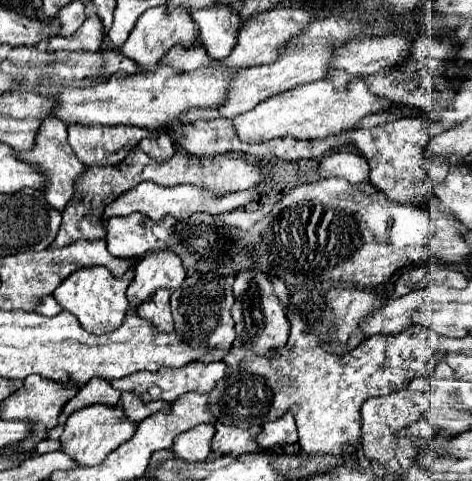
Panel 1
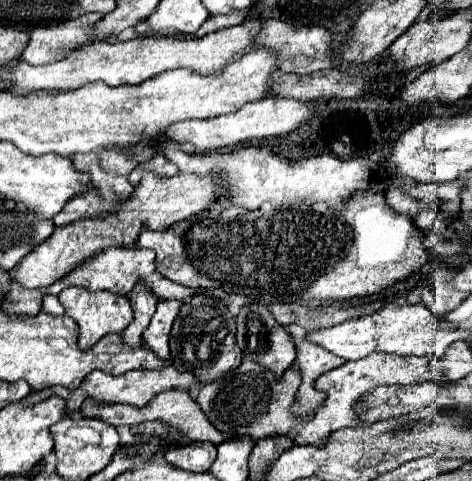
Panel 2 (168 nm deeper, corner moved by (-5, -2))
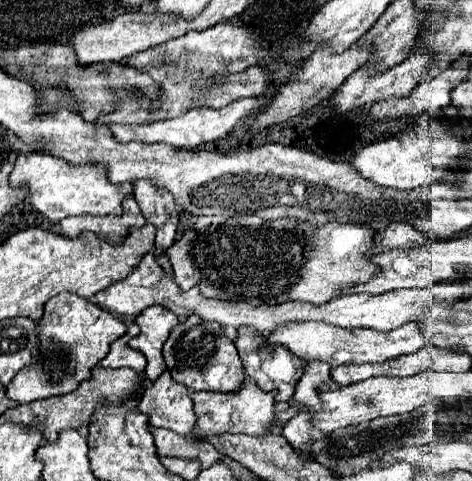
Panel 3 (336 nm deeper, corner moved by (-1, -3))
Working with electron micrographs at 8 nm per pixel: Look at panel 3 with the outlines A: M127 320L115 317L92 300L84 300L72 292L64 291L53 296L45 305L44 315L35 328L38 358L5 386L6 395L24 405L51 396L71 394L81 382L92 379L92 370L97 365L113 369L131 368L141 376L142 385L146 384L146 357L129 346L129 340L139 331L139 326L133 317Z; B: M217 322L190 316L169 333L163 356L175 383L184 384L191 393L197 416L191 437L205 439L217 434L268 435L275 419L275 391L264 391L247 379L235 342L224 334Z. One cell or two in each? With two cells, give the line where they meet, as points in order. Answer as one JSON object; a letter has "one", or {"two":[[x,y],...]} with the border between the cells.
{"A":{"two":[[127,322],[126,333],[118,337],[109,346],[107,353],[98,362],[99,364]]},"B":{"two":[[247,379],[236,391],[192,390],[190,392]]}}

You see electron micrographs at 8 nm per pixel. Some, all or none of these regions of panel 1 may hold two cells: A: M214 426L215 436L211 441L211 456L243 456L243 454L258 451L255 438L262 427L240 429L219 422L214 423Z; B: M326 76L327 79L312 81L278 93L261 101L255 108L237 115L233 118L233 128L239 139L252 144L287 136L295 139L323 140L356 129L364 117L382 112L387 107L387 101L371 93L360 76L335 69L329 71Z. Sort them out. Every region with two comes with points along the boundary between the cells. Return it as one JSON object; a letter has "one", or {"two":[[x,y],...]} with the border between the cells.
{"A":"one","B":{"two":[[354,76],[342,89],[335,89],[331,82],[326,79]]}}

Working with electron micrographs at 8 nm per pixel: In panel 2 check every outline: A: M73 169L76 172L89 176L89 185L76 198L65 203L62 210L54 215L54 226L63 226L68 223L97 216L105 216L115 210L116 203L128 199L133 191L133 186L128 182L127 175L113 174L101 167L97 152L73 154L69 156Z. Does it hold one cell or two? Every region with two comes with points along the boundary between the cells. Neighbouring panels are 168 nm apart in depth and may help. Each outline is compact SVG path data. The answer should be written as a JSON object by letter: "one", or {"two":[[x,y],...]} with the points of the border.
{"A":"one"}

